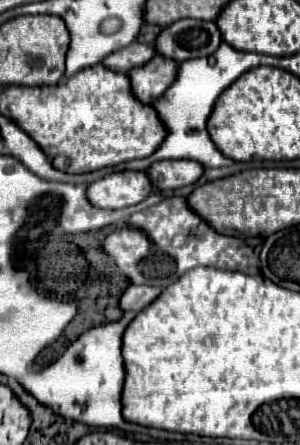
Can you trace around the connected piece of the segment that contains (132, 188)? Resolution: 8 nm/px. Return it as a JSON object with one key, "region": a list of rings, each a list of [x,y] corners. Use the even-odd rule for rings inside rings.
{"region":[[[117,171],[89,185],[87,197],[101,209],[123,209],[147,199],[153,185],[145,171]]]}

